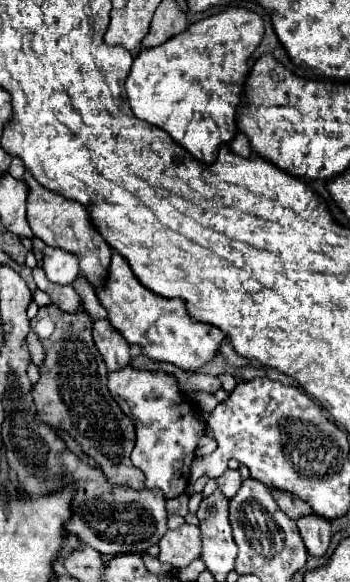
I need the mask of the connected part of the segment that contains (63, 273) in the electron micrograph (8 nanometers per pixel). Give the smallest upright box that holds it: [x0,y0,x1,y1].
[43,247,79,285]

